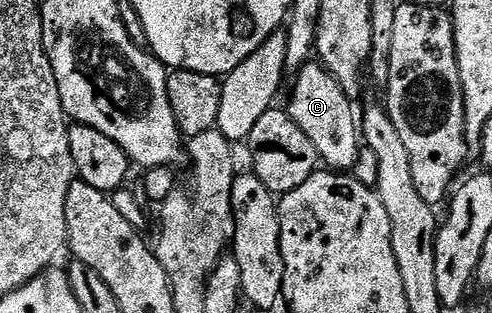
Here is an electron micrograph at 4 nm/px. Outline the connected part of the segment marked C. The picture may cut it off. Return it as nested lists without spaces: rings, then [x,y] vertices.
[[[310,60],[299,74],[295,75],[296,84],[292,88],[292,99],[286,103],[288,114],[310,136],[314,144],[317,159],[324,162],[329,171],[352,172],[356,169],[358,152],[362,149],[362,131],[358,125],[358,114],[352,111],[353,99],[338,84],[336,77],[320,65],[319,61]]]

